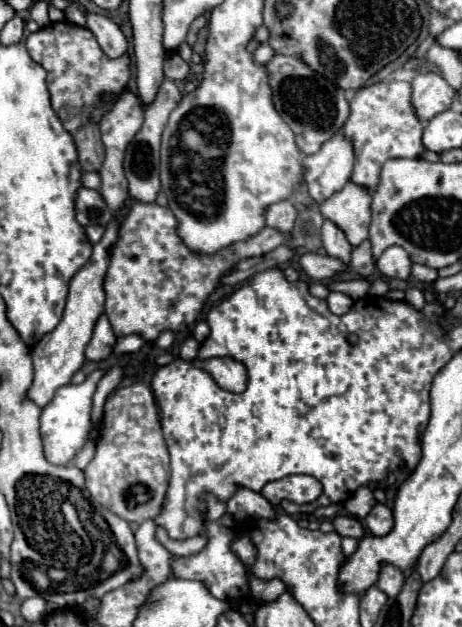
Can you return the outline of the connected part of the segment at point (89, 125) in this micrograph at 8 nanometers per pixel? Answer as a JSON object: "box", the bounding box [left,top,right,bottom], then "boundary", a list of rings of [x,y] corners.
{"box":[26,21,130,171],"boundary":[[[68,21],[50,23],[26,39],[30,57],[40,63],[48,73],[48,91],[52,109],[62,121],[64,129],[74,137],[78,149],[78,161],[82,171],[98,171],[104,161],[104,145],[100,141],[98,121],[114,105],[118,95],[126,89],[130,79],[130,59],[122,55],[108,59],[92,31],[86,27],[72,25]]]}

